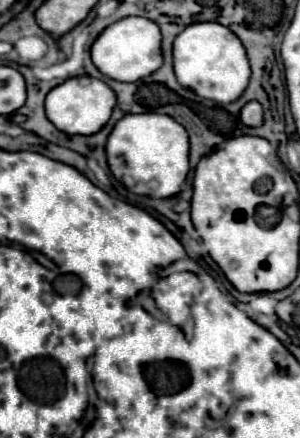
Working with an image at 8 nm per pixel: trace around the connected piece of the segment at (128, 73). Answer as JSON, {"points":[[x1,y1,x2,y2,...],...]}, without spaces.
{"points":[[125,17,109,25,93,43,91,57,95,67,115,81,137,81,151,75,163,65,161,53,161,29,157,23,145,17]]}

